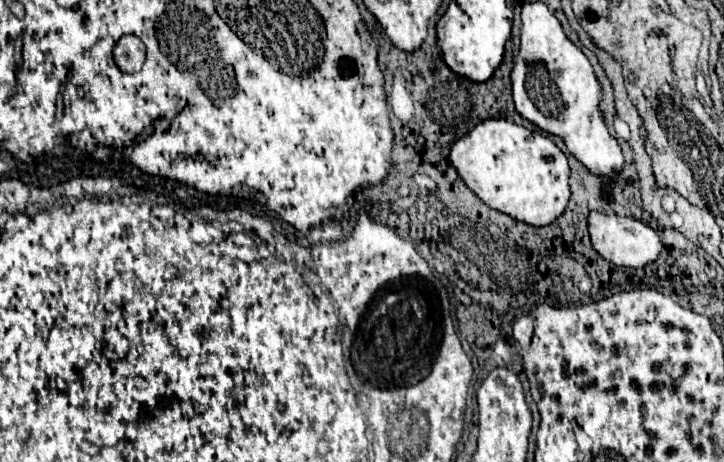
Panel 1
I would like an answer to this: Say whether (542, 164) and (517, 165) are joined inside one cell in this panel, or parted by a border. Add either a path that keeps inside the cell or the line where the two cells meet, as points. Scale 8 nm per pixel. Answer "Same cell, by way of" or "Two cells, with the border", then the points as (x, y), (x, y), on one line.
Same cell, by way of (528, 170)

